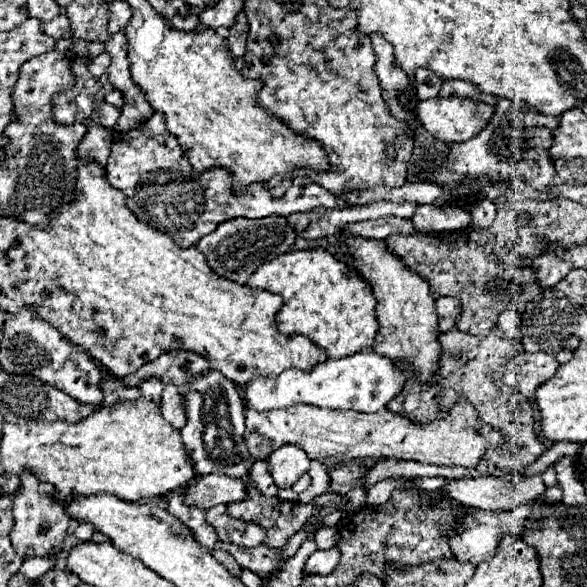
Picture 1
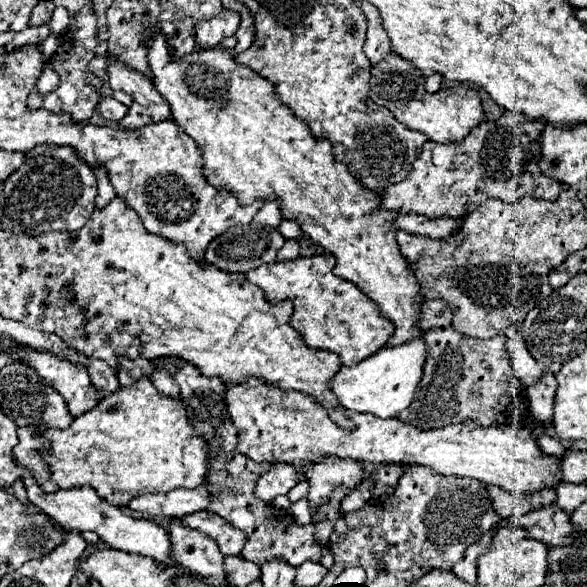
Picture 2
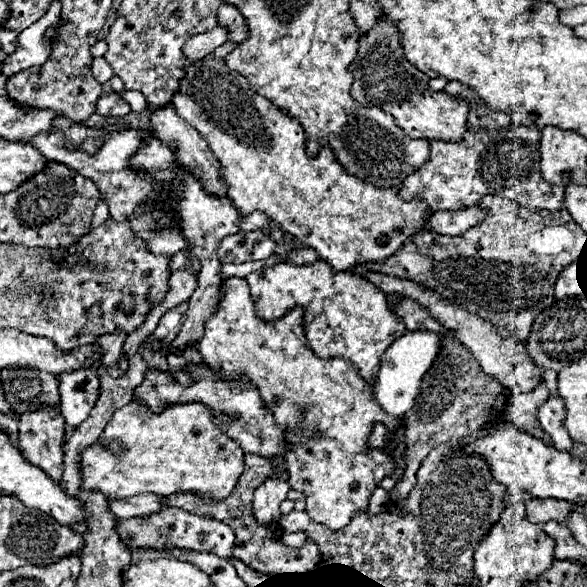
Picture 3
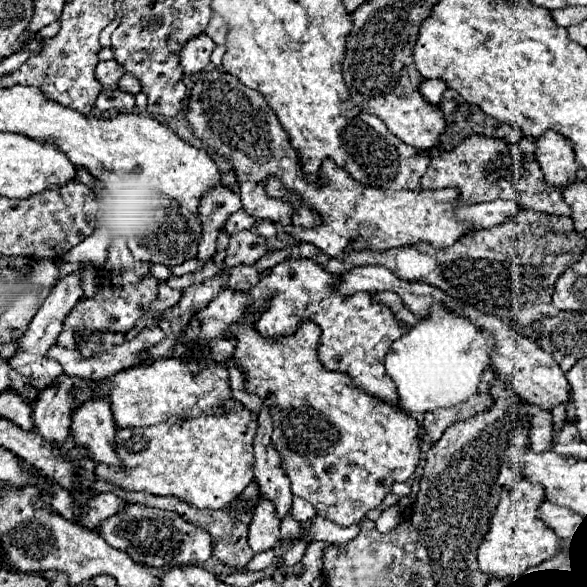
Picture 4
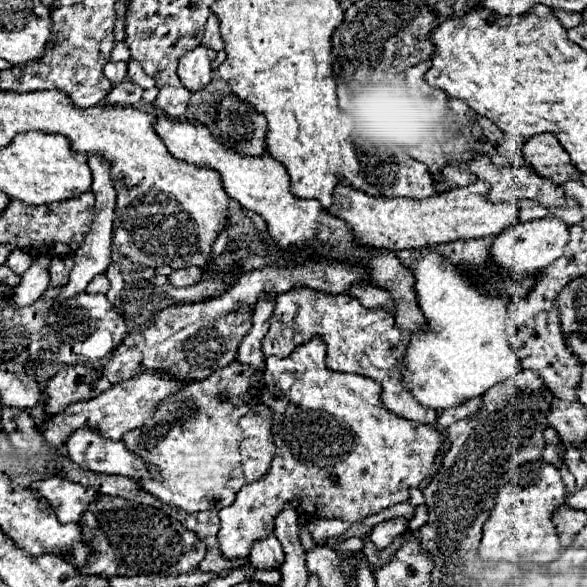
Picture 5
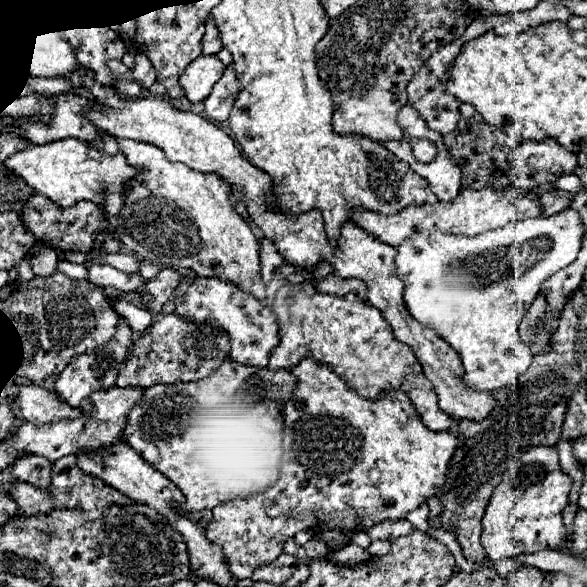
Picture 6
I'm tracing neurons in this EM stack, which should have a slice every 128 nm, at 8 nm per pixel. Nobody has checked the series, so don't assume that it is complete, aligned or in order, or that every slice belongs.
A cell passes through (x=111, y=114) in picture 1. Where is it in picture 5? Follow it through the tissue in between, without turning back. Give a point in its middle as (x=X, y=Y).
(x=126, y=94)

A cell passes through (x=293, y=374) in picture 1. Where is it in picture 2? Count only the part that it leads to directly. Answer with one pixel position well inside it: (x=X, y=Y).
(x=384, y=384)

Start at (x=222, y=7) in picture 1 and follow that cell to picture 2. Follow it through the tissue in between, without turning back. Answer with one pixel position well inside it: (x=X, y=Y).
(x=212, y=32)

